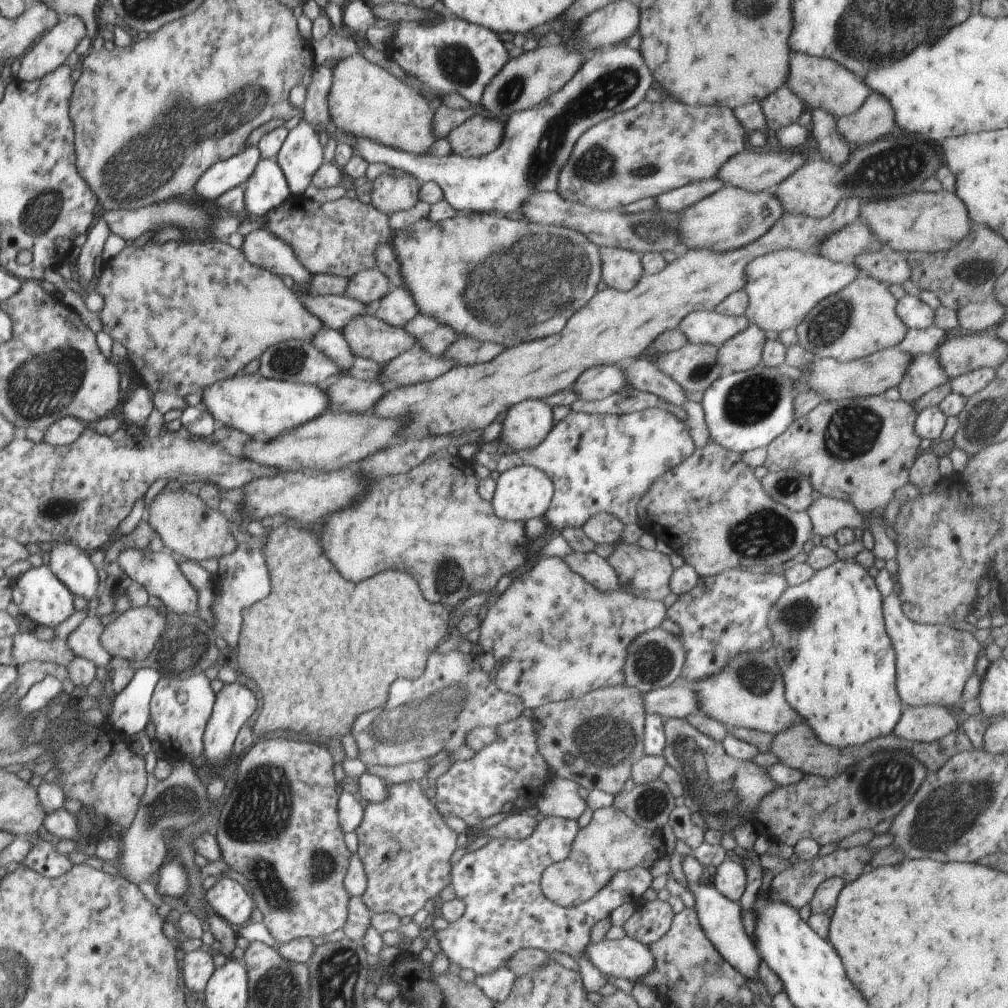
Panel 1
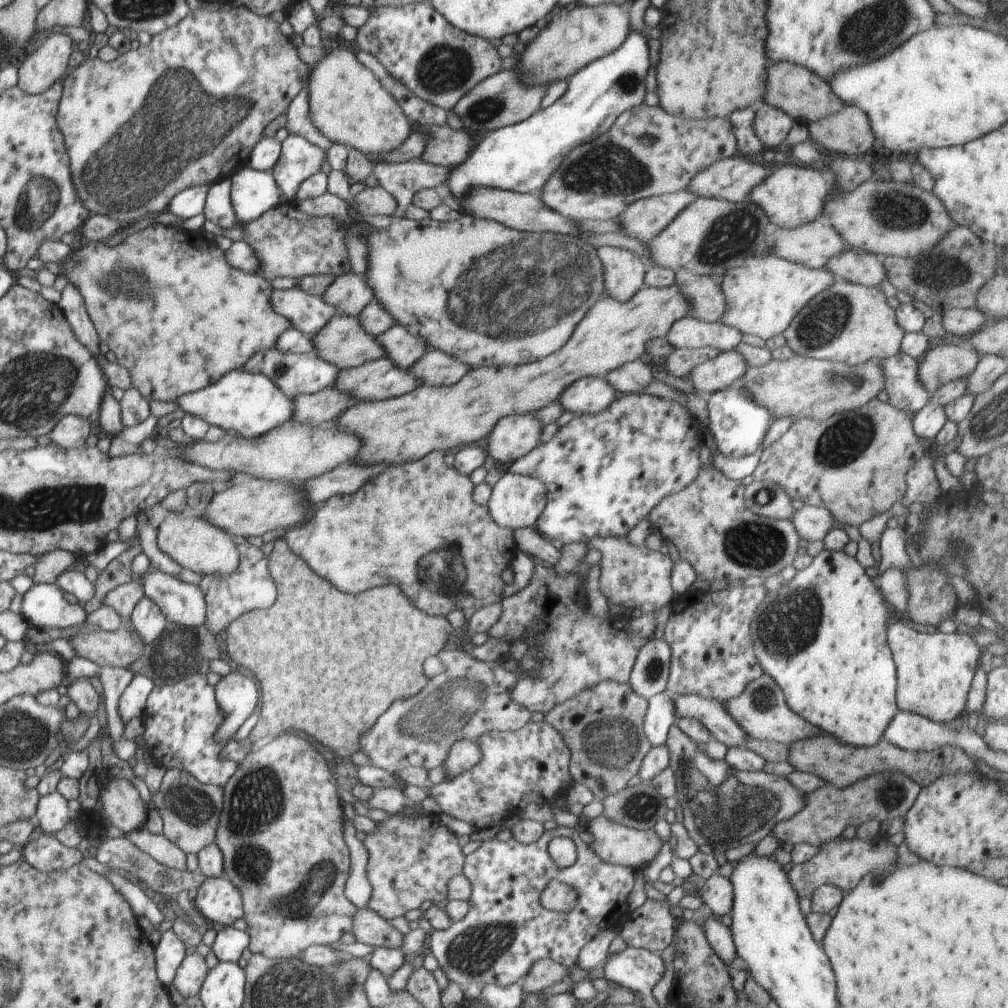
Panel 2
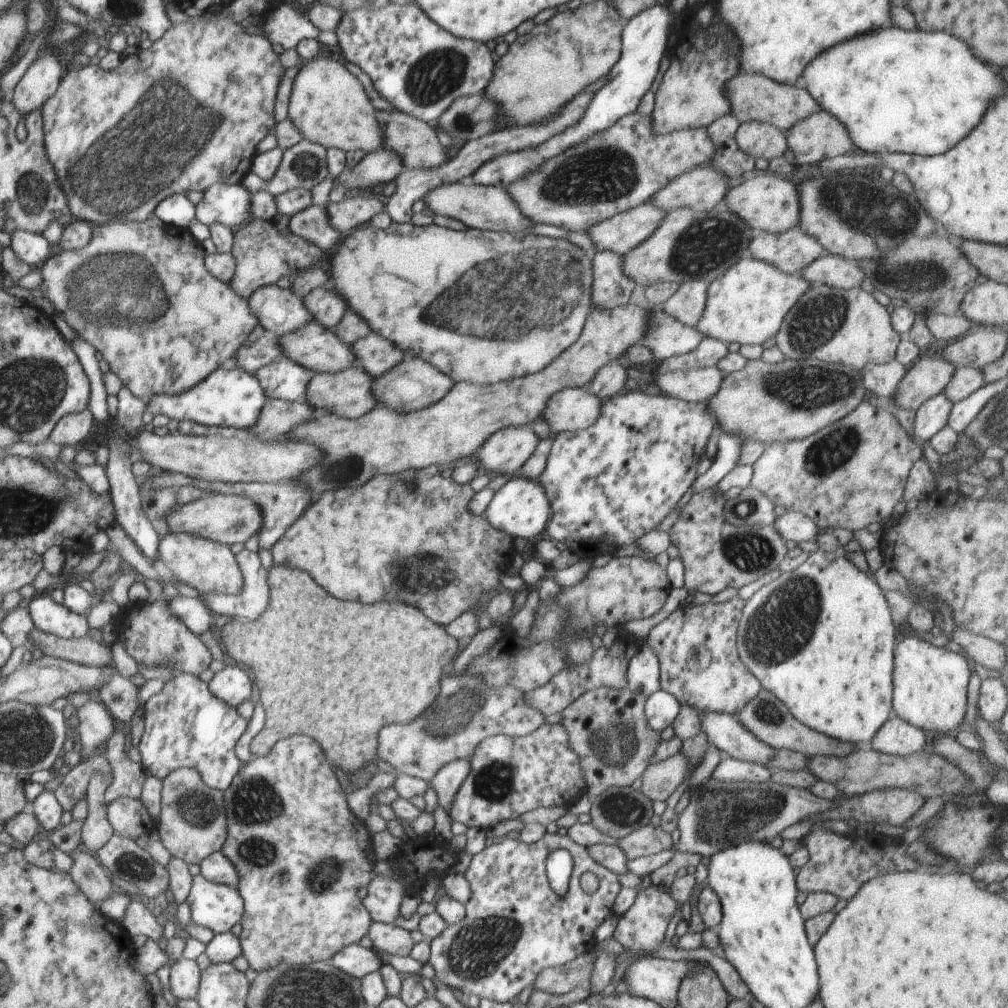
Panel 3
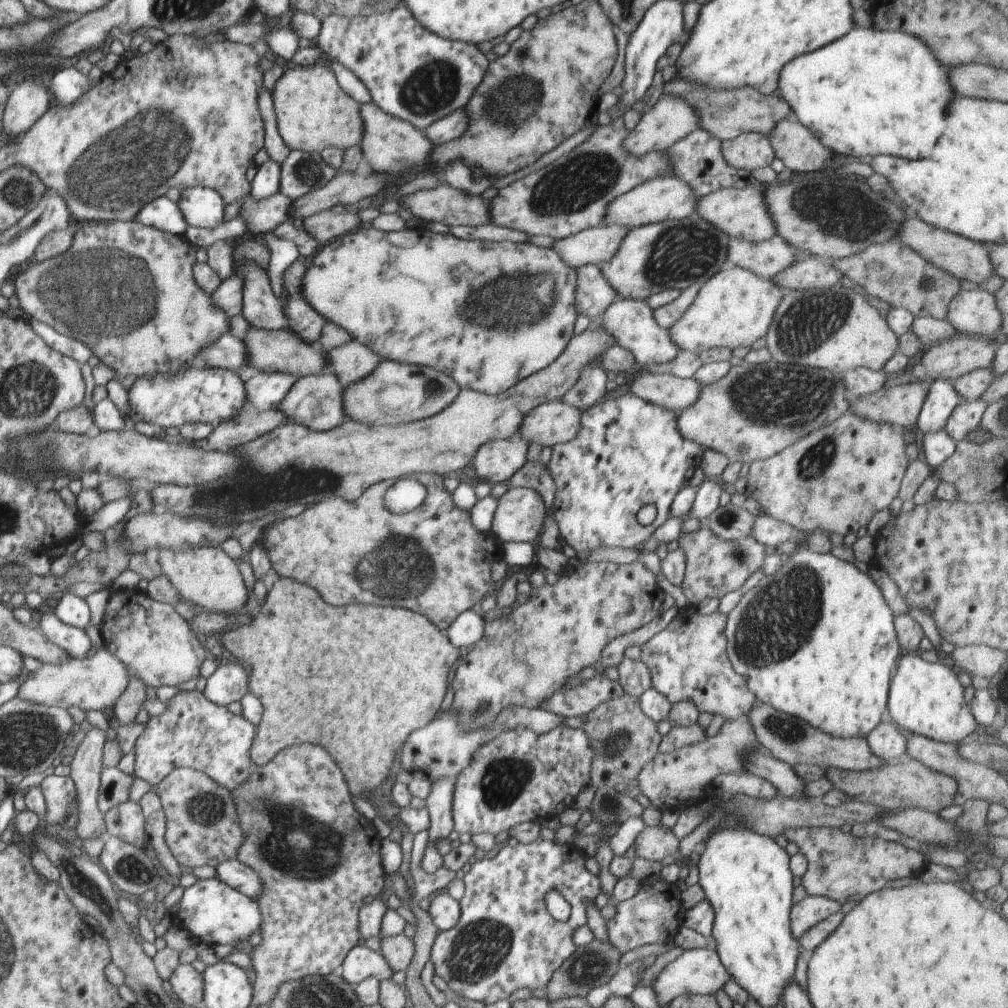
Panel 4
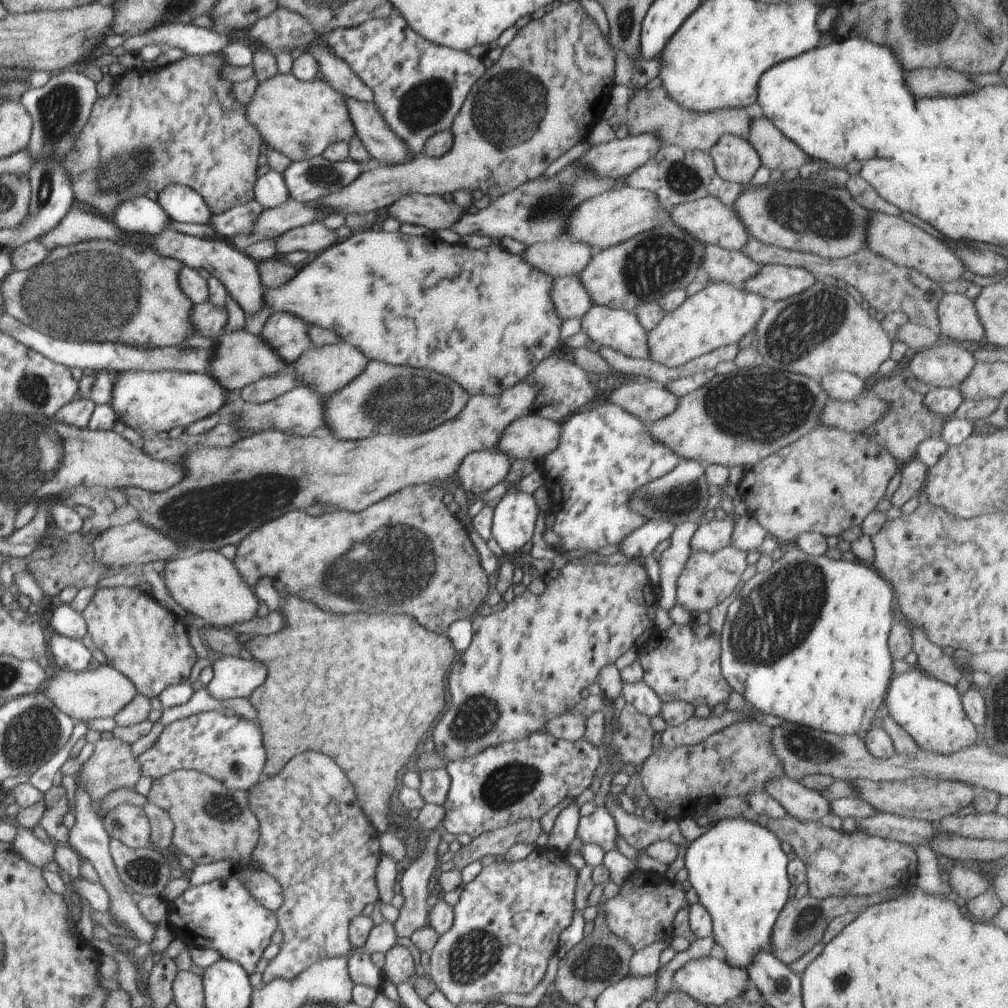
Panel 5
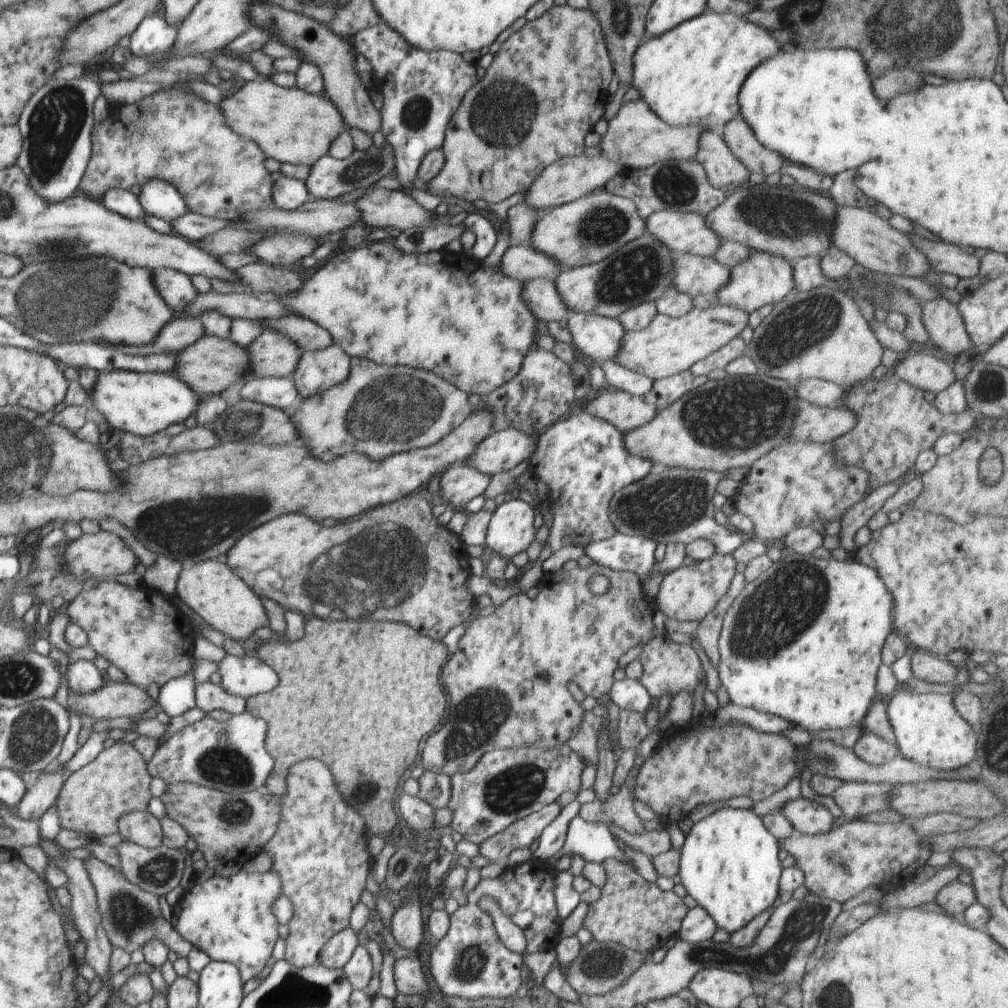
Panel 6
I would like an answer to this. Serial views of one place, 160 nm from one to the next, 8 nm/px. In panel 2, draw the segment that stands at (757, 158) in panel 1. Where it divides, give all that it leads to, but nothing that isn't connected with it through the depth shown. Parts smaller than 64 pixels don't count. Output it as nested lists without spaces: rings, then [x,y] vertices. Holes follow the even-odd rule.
[[[733,155],[725,160],[717,161],[704,172],[698,172],[690,180],[687,190],[696,194],[697,198],[724,198],[731,202],[744,202],[748,201],[748,194],[770,176],[770,172],[770,169],[752,162],[743,155]]]

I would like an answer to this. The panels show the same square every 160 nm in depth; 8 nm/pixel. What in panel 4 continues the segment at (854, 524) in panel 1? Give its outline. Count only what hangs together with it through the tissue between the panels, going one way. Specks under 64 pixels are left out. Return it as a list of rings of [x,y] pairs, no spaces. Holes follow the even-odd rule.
[[[769,515],[756,516],[755,518],[756,522],[750,529],[750,534],[754,536],[754,540],[758,540],[766,546],[778,547],[787,541],[796,541],[803,544],[808,535]]]

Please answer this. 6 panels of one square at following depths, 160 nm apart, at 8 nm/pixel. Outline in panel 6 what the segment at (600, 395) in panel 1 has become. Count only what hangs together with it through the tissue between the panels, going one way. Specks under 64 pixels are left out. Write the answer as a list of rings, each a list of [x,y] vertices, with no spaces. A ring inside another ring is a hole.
[[[518,429],[494,431],[477,444],[464,462],[489,477],[501,472],[518,471],[521,462],[528,460],[535,451],[535,442],[536,438]]]

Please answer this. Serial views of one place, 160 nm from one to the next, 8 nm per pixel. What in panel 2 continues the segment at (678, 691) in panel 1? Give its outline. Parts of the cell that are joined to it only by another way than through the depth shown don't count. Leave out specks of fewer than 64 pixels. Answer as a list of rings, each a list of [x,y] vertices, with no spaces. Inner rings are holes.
[[[696,694],[672,695],[674,714],[676,719],[692,718],[704,724],[705,728],[721,744],[730,746],[744,746],[748,737],[744,730],[730,717],[724,705],[718,700]]]

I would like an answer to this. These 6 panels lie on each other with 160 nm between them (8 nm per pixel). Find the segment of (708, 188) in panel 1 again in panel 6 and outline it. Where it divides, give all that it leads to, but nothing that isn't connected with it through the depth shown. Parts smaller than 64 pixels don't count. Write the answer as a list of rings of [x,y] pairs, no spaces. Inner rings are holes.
[[[532,245],[510,246],[503,254],[499,270],[517,281],[528,282],[537,278],[555,280],[562,270],[553,259],[534,251]]]

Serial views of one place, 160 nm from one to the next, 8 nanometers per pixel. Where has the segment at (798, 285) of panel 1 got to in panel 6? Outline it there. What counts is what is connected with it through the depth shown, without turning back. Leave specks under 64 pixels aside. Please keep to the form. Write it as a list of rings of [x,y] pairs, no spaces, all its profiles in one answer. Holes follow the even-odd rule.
[[[711,304],[707,310],[693,308],[686,316],[677,319],[657,313],[647,327],[626,332],[623,343],[612,360],[653,381],[683,374],[695,362],[720,350],[729,340],[737,337],[748,325],[748,317],[747,312],[718,304]]]

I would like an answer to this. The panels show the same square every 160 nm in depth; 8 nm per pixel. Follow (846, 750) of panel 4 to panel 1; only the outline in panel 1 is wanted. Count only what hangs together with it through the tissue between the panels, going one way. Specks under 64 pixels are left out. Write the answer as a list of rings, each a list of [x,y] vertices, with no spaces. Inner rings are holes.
[[[754,652],[734,658],[722,672],[716,672],[693,686],[698,708],[708,718],[722,722],[729,729],[744,728],[771,733],[773,736],[788,730],[801,717],[788,705],[785,698],[783,672],[768,656],[768,652]]]

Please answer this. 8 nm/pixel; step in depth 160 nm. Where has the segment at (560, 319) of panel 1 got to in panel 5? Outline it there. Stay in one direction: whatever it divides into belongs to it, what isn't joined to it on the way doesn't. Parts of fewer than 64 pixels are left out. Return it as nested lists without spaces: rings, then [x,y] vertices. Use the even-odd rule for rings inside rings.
[[[375,226],[371,229],[354,231],[343,242],[328,247],[311,263],[297,272],[286,284],[276,288],[264,288],[263,299],[264,306],[269,306],[275,313],[292,313],[307,322],[308,325],[316,325],[332,331],[346,343],[354,345],[354,348],[357,348],[368,361],[377,360],[399,366],[400,364],[408,364],[412,368],[432,368],[432,372],[440,372],[440,376],[448,376],[450,380],[456,380],[456,384],[460,384],[460,388],[466,388],[470,394],[476,392],[480,395],[499,395],[507,388],[524,381],[541,360],[552,355],[552,352],[558,348],[560,326],[563,320],[556,314],[556,309],[552,304],[552,283],[551,276],[532,268],[523,259],[523,256],[511,254],[503,247],[490,246],[477,251],[462,244],[446,243],[434,233],[416,237],[405,235],[400,231],[388,233],[382,231],[379,226]]]

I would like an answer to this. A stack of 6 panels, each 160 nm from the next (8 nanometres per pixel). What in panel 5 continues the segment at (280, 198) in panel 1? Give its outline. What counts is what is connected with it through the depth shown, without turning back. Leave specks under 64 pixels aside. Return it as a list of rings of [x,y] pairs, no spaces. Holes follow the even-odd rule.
[[[168,185],[158,193],[156,201],[172,221],[206,224],[211,220],[207,202],[200,193],[186,185]]]

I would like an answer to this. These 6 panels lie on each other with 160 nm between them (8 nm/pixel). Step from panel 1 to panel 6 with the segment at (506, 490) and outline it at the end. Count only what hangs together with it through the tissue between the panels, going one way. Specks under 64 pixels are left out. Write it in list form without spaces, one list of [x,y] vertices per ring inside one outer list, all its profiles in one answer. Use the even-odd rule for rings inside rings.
[[[512,499],[504,501],[492,513],[486,535],[485,545],[494,550],[494,554],[510,560],[516,554],[526,551],[535,539],[534,510],[528,503]]]

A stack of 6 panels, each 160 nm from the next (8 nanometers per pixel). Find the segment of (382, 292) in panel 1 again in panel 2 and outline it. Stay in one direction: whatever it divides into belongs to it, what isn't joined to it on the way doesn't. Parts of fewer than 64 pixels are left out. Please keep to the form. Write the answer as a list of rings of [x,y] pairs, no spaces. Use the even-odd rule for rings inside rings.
[[[350,272],[336,277],[322,298],[332,304],[338,313],[359,317],[376,296],[364,276]]]

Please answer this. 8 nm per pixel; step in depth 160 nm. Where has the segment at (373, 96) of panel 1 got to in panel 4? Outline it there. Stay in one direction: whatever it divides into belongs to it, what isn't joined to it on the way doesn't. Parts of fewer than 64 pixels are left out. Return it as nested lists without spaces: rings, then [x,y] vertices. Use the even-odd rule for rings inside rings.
[[[325,64],[311,66],[286,65],[285,71],[270,93],[272,115],[278,120],[278,134],[284,144],[292,150],[322,153],[326,148],[340,148],[343,152],[348,148],[360,147],[364,132],[364,122],[360,115],[361,105],[348,96],[338,84],[334,72]]]

